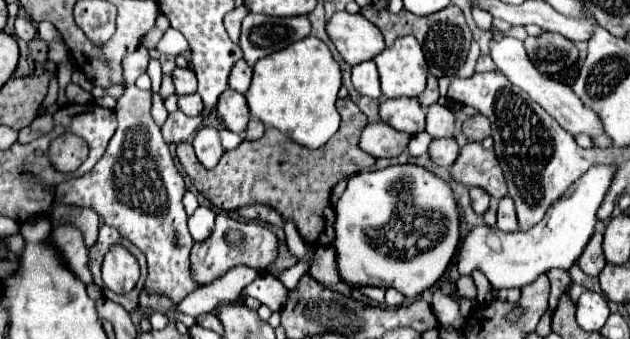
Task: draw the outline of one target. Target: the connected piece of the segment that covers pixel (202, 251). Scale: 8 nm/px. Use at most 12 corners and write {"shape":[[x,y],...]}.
{"shape":[[218,214],[192,248],[192,274],[210,284],[238,264],[264,270],[276,234]]}

